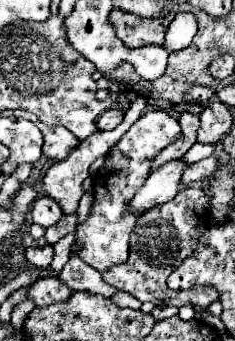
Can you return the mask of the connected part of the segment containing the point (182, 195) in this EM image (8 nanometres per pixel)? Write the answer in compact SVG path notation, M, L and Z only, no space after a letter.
M182 187L172 201L156 205L156 209L148 209L148 213L142 213L130 235L128 261L122 265L112 265L108 271L102 273L102 279L120 291L128 291L142 303L150 301L158 307L198 305L206 309L212 301L218 299L218 291L214 287L194 285L186 291L172 291L168 289L166 279L186 257L192 255L192 249L196 249L204 229L208 229L208 205L210 195L202 187Z

